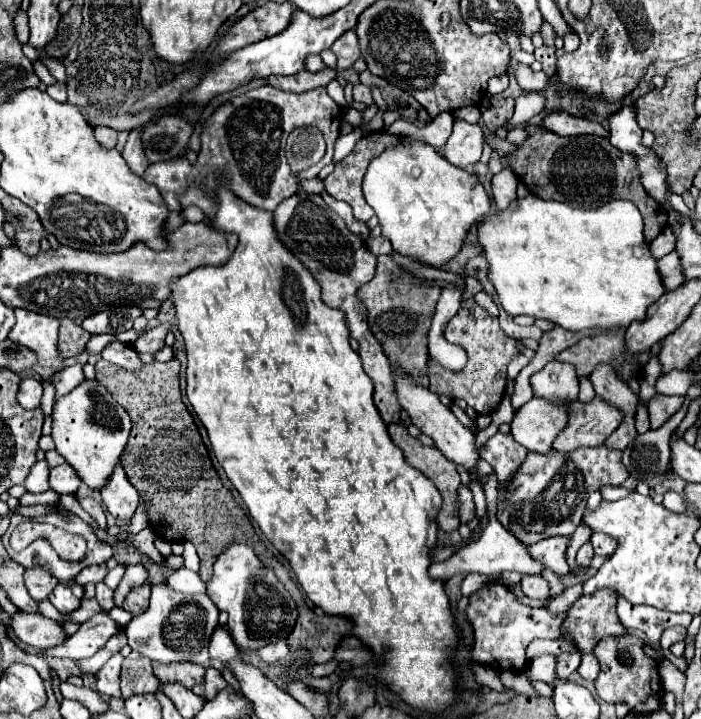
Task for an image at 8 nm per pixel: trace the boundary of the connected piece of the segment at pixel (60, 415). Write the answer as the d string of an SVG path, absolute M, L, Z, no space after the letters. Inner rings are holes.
M82 381L58 403L54 403L52 417L52 439L56 443L56 451L66 459L68 465L72 465L72 469L76 469L78 477L90 489L104 489L114 473L114 467L120 463L120 455L130 435L132 423L128 413L98 381Z

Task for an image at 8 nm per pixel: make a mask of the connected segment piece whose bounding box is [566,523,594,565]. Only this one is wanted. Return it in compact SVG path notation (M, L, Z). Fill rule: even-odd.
M582 523L576 531L574 531L574 535L570 537L570 547L568 547L568 553L566 553L566 557L568 557L568 565L572 565L572 561L574 561L574 557L576 557L576 551L592 537L592 529L586 525L586 523Z

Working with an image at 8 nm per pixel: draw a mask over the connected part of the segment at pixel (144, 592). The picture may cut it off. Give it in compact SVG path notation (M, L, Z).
M142 585L128 593L122 607L131 615L140 615L148 607L148 601L150 601L150 585Z

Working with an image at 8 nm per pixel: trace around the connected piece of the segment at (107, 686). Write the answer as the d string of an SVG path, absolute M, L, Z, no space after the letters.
M116 653L108 659L108 663L96 673L96 691L104 697L120 697L120 667L122 655Z

